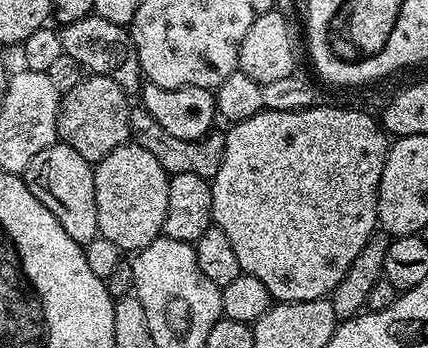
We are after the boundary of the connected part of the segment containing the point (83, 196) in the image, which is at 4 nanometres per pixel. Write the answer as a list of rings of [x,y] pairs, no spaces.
[[[54,142],[30,161],[22,178],[30,193],[34,193],[34,197],[58,217],[58,225],[62,225],[76,243],[85,245],[97,237],[100,226],[94,201],[94,167],[82,157],[82,153],[74,153],[74,149],[65,143]]]

